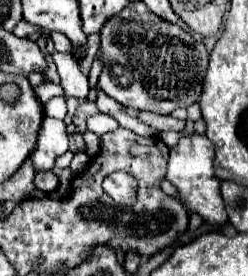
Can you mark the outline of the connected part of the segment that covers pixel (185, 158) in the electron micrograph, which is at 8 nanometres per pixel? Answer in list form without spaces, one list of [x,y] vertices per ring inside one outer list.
[[[192,133],[182,137],[174,147],[170,147],[170,161],[166,179],[178,187],[180,201],[186,203],[188,209],[200,213],[208,223],[226,223],[228,215],[224,209],[224,201],[220,197],[220,183],[214,179],[214,151],[210,141],[204,135]]]

